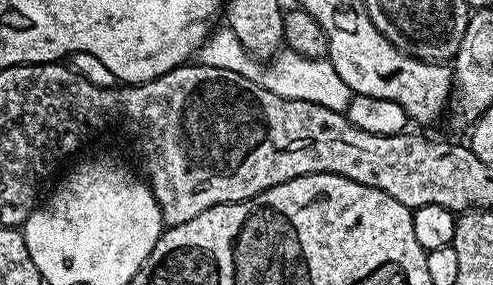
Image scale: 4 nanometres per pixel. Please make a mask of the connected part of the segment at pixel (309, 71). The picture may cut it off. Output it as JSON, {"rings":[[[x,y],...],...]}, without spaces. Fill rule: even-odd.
{"rings":[[[223,26],[221,30],[212,31],[206,42],[197,53],[198,63],[205,66],[213,66],[221,70],[233,70],[250,80],[258,80],[264,88],[268,88],[273,94],[290,100],[301,102],[317,102],[321,106],[331,108],[334,112],[343,112],[351,103],[353,93],[345,82],[341,82],[341,74],[333,70],[330,60],[310,60],[301,54],[290,50],[280,51],[274,60],[264,66],[254,56],[250,56],[241,46],[237,34],[230,28]]]}

